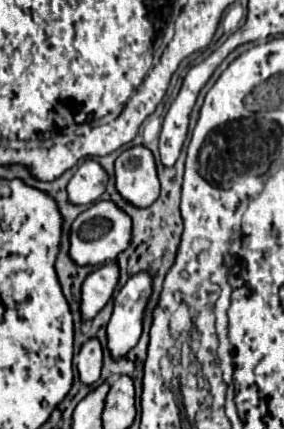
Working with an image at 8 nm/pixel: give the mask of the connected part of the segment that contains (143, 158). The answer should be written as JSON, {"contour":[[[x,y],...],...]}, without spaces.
{"contour":[[[145,146],[123,150],[115,160],[115,188],[135,208],[147,208],[159,198],[153,154]]]}

